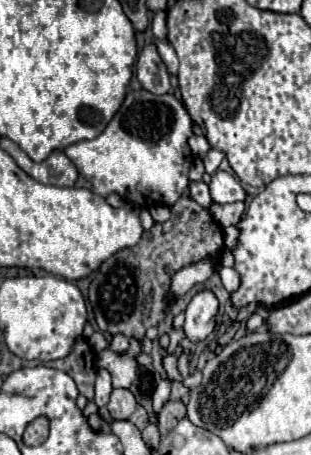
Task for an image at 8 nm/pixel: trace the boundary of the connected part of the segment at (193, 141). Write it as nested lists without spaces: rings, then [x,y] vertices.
[[[193,135],[193,137],[189,137],[189,147],[191,147],[191,151],[195,153],[195,155],[199,155],[199,157],[205,157],[207,155],[207,151],[209,151],[209,143],[207,143],[207,139],[203,137],[203,135]]]

